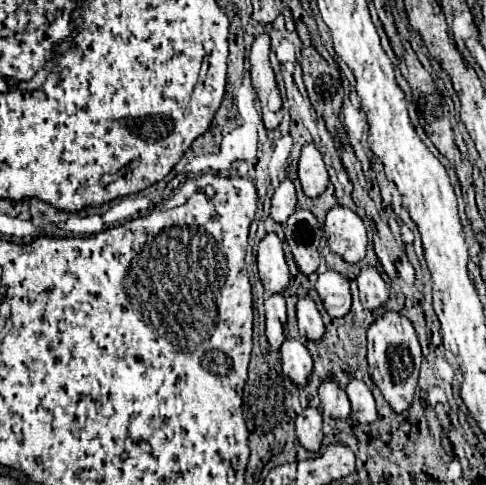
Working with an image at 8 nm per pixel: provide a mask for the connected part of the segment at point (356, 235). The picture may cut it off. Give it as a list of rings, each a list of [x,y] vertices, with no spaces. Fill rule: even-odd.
[[[334,205],[324,221],[328,245],[344,261],[358,263],[366,255],[366,227],[362,219],[348,207]]]

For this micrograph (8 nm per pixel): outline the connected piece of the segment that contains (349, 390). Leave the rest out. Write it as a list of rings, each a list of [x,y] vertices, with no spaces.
[[[352,379],[346,385],[346,395],[348,395],[350,403],[352,403],[352,417],[358,423],[376,421],[378,413],[376,413],[376,407],[374,407],[374,397],[372,397],[372,391],[368,389],[368,385],[364,381]]]

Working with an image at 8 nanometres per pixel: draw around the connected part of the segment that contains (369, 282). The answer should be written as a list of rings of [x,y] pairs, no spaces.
[[[366,265],[358,275],[360,301],[366,309],[378,309],[388,299],[388,283],[382,279],[380,271],[372,265]]]

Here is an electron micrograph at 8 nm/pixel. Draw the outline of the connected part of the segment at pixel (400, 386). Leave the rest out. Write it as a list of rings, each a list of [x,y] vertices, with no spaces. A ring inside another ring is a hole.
[[[386,311],[368,327],[370,377],[396,413],[406,411],[414,399],[420,363],[422,363],[422,349],[420,349],[414,325],[406,315],[400,315],[396,311]]]

